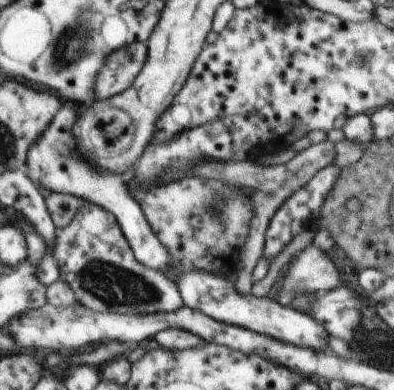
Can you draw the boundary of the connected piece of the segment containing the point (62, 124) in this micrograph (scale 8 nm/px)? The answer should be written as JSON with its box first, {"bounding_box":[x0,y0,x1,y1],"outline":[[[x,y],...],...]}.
{"bounding_box":[25,100,173,274],"outline":[[[74,100],[64,103],[57,117],[31,145],[25,171],[46,194],[58,192],[73,195],[84,201],[104,206],[108,212],[114,212],[137,258],[149,268],[160,270],[165,274],[173,264],[173,257],[154,233],[140,200],[135,197],[131,187],[127,184],[126,175],[99,168],[81,154],[79,141],[73,132],[81,115],[81,113],[76,113],[76,109],[83,110]]]}

